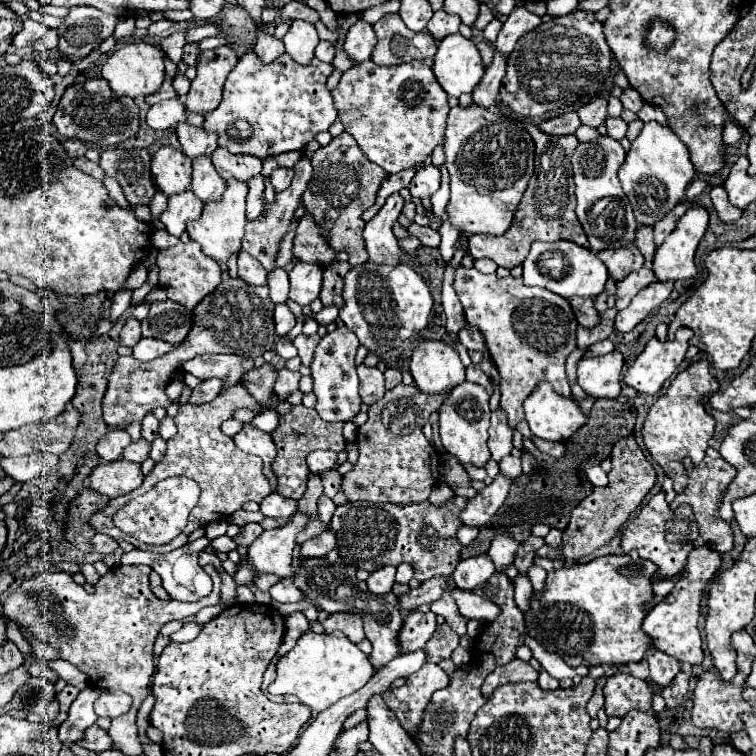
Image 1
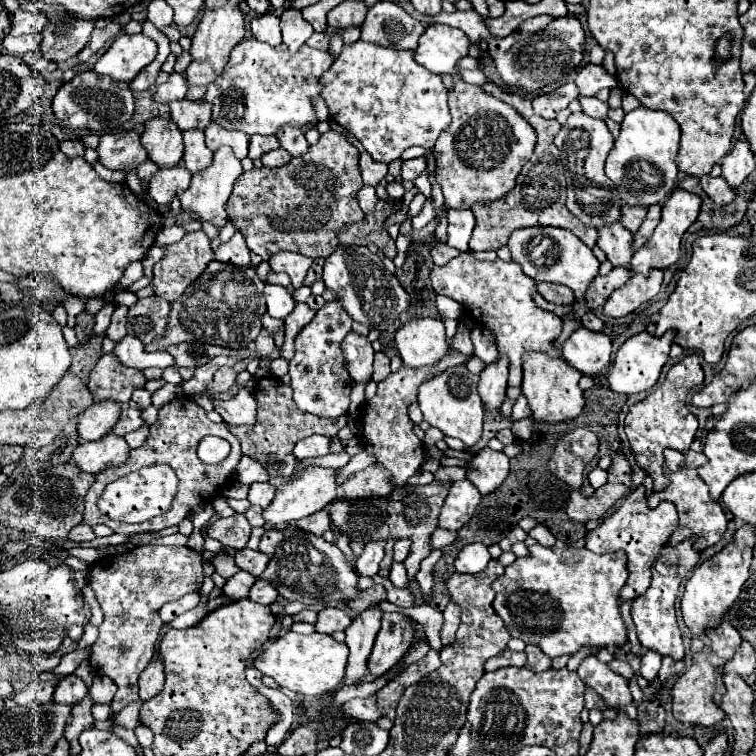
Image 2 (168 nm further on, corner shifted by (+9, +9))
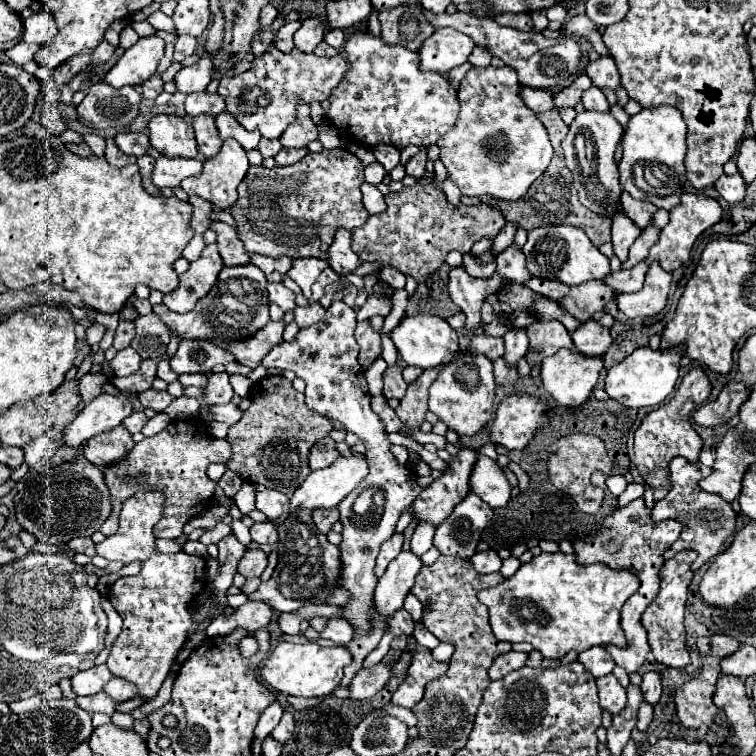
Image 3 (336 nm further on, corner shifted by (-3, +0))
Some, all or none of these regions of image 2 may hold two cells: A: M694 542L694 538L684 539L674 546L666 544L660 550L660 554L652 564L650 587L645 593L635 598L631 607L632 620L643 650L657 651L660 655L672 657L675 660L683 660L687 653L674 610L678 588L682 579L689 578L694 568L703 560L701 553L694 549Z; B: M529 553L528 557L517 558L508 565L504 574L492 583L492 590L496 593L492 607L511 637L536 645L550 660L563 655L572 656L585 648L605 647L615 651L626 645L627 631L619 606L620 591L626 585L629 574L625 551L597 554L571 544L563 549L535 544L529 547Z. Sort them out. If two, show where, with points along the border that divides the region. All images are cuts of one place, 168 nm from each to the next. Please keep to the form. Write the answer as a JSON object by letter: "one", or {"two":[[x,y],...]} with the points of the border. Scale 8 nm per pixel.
{"A":"one","B":"one"}

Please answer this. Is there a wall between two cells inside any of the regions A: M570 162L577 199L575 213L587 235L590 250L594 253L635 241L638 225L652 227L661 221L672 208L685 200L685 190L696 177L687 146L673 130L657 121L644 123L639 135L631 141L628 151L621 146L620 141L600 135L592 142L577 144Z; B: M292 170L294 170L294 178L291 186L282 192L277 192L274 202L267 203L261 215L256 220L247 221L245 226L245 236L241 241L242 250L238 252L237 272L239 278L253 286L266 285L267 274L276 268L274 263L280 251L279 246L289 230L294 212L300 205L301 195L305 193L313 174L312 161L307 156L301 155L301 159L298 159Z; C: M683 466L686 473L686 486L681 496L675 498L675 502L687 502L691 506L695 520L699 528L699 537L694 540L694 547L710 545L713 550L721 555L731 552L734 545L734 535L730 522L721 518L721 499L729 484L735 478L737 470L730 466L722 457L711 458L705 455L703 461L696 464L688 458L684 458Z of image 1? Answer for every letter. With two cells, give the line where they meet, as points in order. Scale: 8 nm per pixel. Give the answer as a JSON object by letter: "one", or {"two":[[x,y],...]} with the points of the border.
{"A":{"two":[[626,151],[624,159],[618,168],[617,176],[624,196],[638,224]]},"B":{"two":[[242,250],[244,249],[250,253],[264,267],[267,273]]},"C":"one"}

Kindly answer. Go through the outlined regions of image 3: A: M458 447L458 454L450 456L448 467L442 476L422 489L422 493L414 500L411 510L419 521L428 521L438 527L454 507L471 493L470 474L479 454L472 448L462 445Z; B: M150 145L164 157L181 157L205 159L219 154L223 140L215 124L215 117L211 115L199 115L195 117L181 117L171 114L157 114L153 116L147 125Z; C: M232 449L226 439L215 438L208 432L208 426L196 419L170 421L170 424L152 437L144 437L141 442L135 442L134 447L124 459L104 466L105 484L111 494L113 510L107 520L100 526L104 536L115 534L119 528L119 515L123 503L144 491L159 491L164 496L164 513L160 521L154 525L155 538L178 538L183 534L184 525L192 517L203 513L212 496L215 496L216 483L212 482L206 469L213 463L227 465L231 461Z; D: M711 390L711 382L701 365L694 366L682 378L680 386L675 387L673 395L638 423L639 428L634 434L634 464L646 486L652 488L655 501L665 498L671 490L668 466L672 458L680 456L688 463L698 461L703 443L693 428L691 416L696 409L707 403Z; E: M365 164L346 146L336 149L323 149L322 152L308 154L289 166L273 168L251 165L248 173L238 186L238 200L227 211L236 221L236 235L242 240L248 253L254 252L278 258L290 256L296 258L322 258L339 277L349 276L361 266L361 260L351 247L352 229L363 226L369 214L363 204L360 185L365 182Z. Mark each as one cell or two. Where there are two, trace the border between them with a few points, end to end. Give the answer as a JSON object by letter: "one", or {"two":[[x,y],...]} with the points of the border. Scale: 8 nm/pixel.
{"A":"one","B":{"two":[[190,118],[195,142],[201,158]]},"C":"one","D":"one","E":{"two":[[350,231],[346,228],[340,228],[334,234],[327,248],[327,259]]}}

